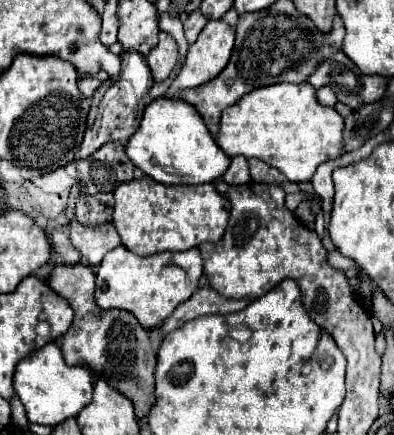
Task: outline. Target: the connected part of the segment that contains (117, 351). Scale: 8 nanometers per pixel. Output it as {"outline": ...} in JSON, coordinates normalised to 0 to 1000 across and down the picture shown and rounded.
{"outline":[[[150,607],[135,616],[119,653],[160,685],[175,690],[175,699],[190,713],[190,731],[180,754],[160,768],[150,782],[165,832],[175,841],[221,841],[226,851],[251,855],[287,892],[312,901],[332,915],[343,929],[348,961],[368,961],[383,929],[393,924],[388,910],[388,855],[393,855],[393,818],[378,791],[373,759],[358,759],[358,745],[348,731],[317,713],[261,713],[246,703],[236,676],[241,676],[241,630],[236,621],[211,607]]]}

